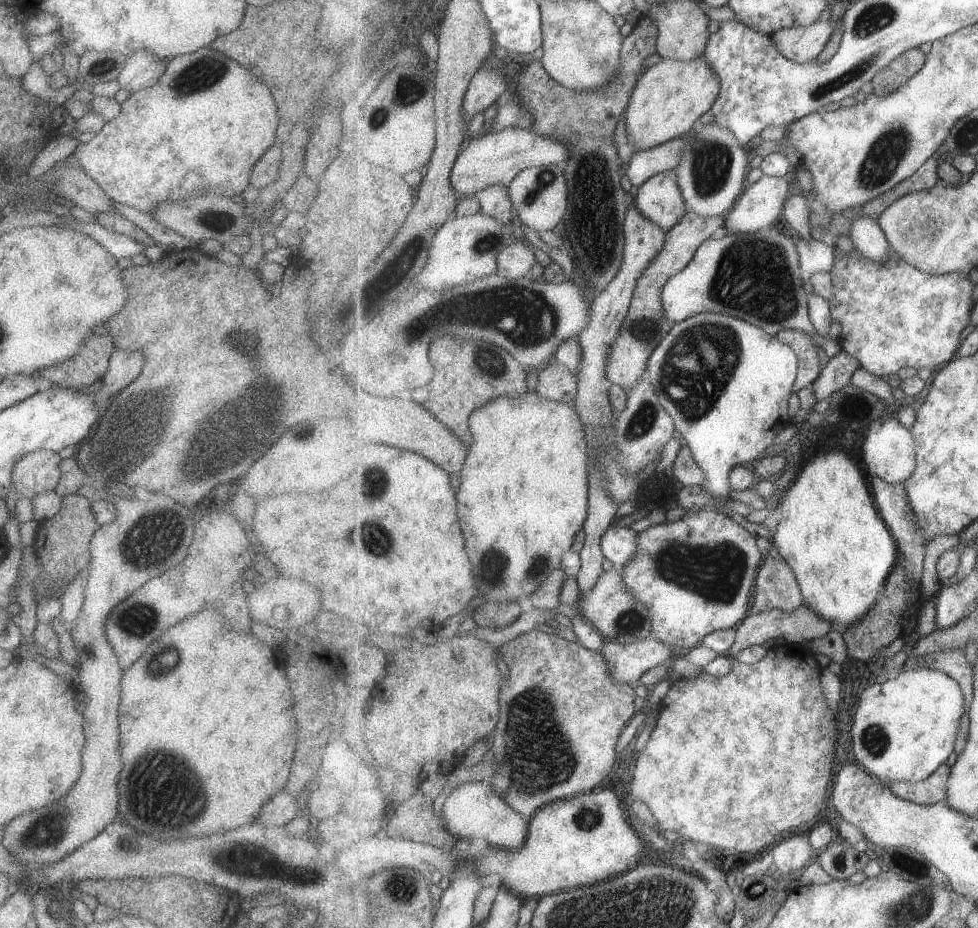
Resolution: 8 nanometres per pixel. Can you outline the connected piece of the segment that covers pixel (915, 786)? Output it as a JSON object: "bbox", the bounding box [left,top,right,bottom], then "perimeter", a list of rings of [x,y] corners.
{"bbox":[889,765,952,805],"perimeter":[[[941,765],[929,778],[918,783],[899,781],[889,784],[889,787],[897,796],[905,800],[916,802],[919,805],[933,805],[946,800],[951,772],[952,768]]]}

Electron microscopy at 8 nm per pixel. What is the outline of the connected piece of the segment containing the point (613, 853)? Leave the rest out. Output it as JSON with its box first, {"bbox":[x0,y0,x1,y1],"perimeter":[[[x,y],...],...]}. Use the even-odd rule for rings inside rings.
{"bbox":[481,788,645,898],"perimeter":[[[595,788],[568,799],[557,799],[539,809],[529,822],[526,843],[520,849],[498,849],[487,853],[481,870],[487,874],[499,874],[503,887],[519,894],[542,898],[577,887],[589,887],[625,874],[632,866],[631,858],[643,852],[645,838],[628,812],[627,802],[613,790]]]}

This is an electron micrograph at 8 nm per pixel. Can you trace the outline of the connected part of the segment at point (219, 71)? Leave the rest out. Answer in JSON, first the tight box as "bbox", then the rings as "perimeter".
{"bbox":[73,46,281,214],"perimeter":[[[210,46],[201,47],[189,54],[172,57],[166,64],[161,76],[151,86],[130,93],[127,100],[124,100],[120,104],[117,118],[106,122],[103,128],[98,130],[95,136],[88,142],[79,142],[73,152],[73,158],[77,160],[77,164],[82,166],[82,169],[93,179],[93,182],[101,188],[109,199],[149,214],[153,205],[165,199],[176,199],[207,193],[231,198],[234,194],[243,192],[247,184],[249,184],[248,178],[252,166],[263,156],[265,150],[274,144],[275,130],[277,130],[277,125],[281,122],[276,102],[264,82],[261,82],[246,68],[243,68],[238,62],[235,62],[228,56],[214,51]]]}

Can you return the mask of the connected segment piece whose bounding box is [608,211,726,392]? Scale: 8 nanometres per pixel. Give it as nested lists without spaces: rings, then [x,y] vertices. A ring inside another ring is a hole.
[[[693,211],[688,213],[667,233],[667,240],[663,250],[653,259],[653,262],[637,281],[634,297],[630,306],[629,314],[624,320],[623,330],[614,344],[610,363],[608,366],[608,380],[611,386],[621,385],[629,392],[638,387],[638,384],[646,378],[646,368],[649,357],[661,344],[665,336],[671,332],[673,323],[666,317],[664,302],[662,299],[663,289],[668,280],[681,272],[696,256],[697,249],[714,234],[726,222],[726,216],[716,217],[701,216]]]

